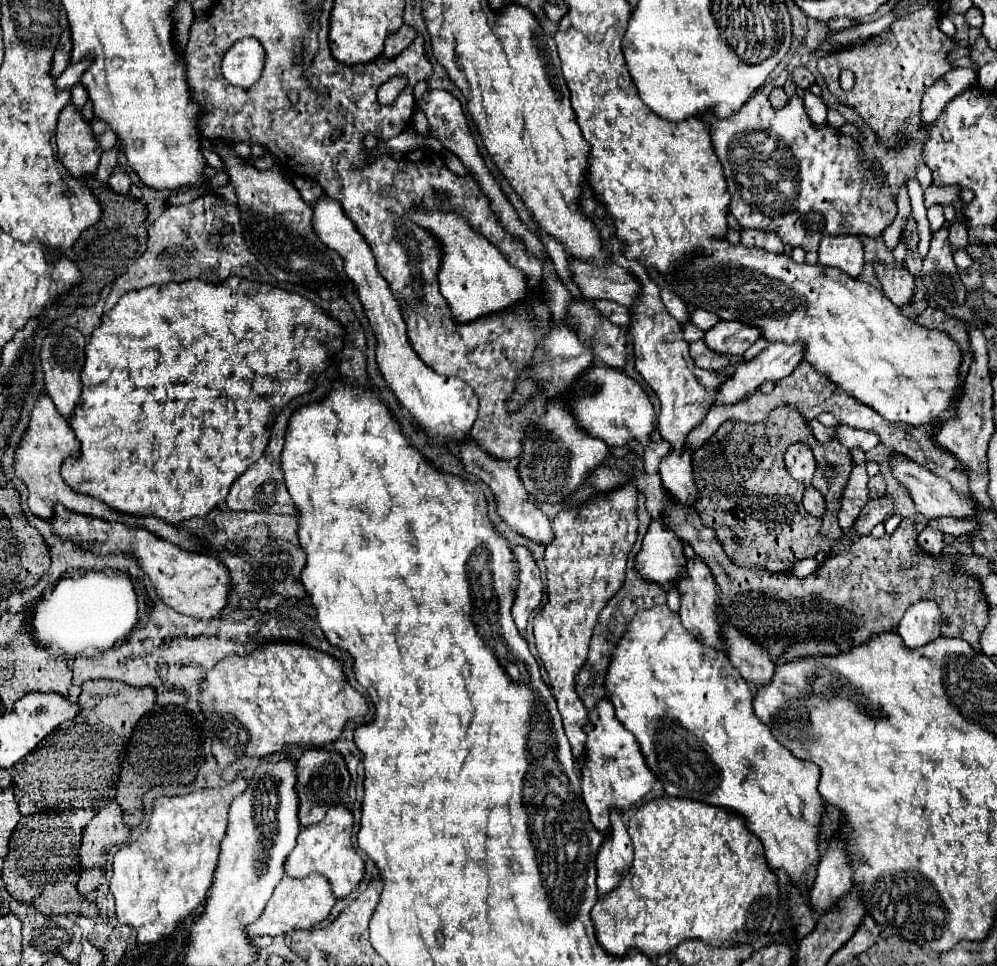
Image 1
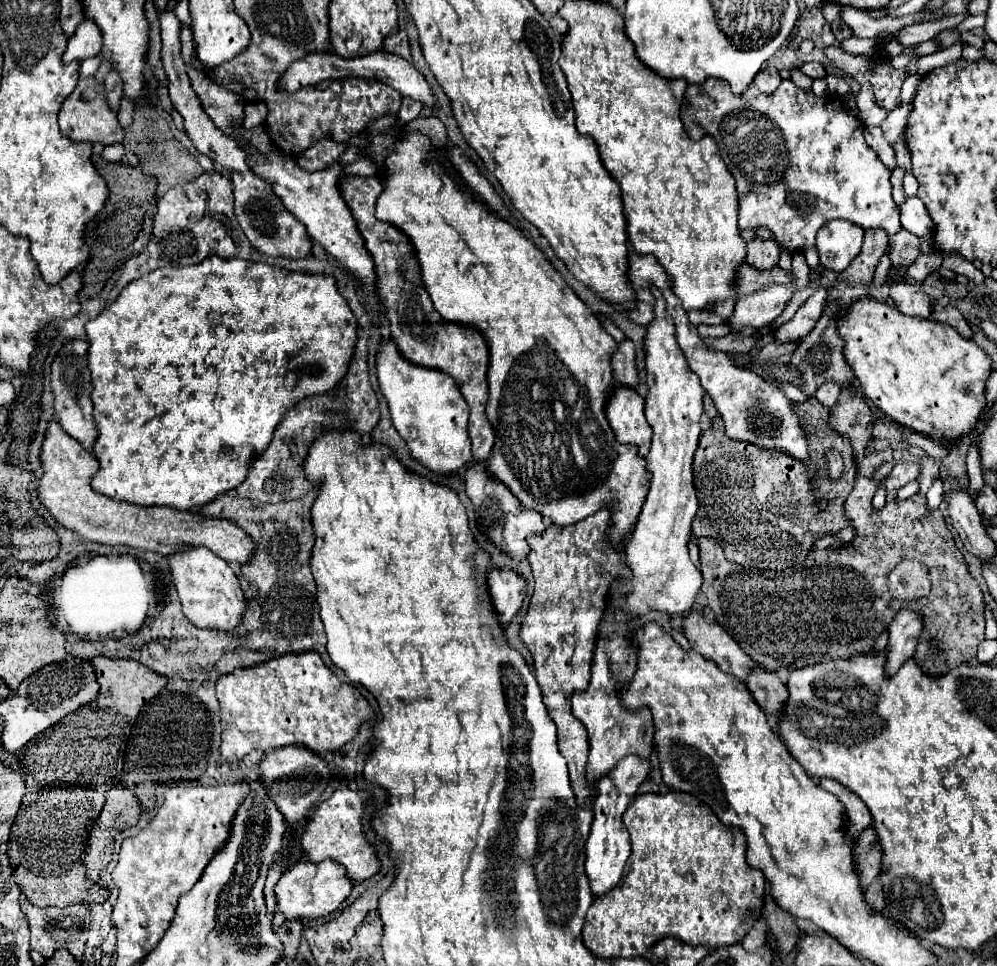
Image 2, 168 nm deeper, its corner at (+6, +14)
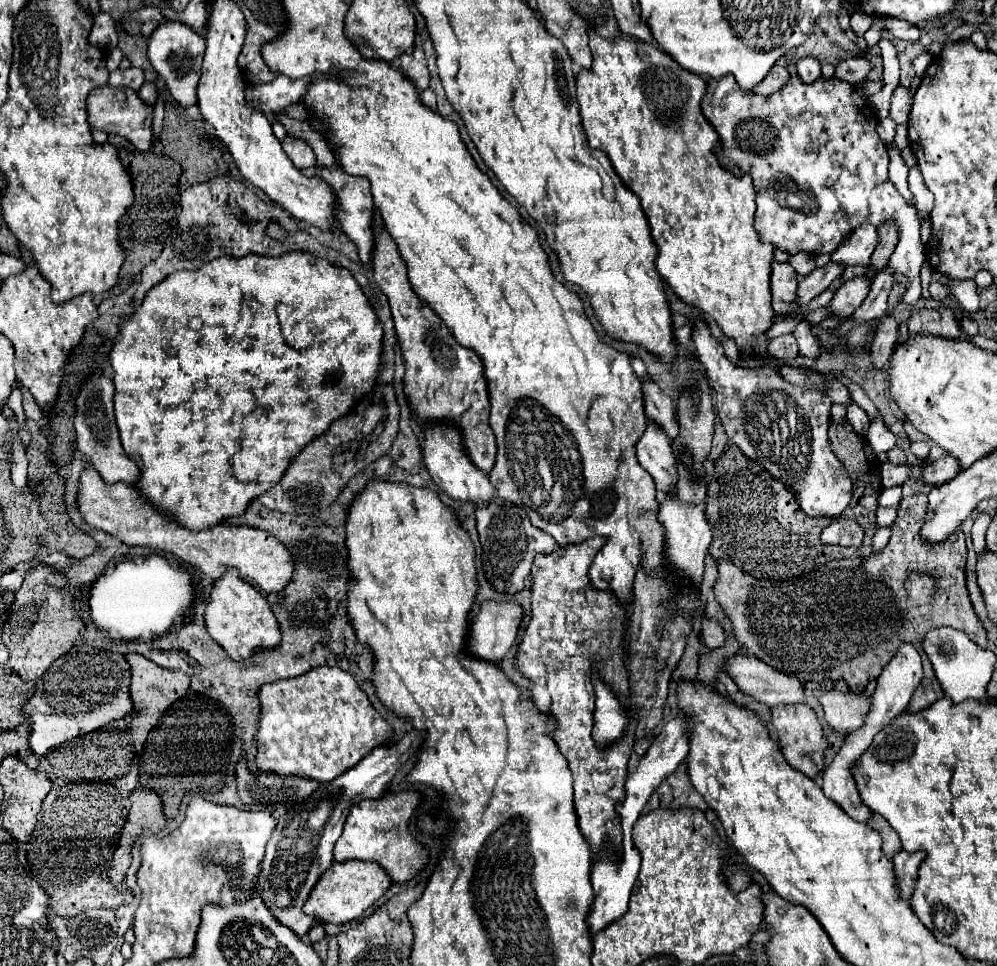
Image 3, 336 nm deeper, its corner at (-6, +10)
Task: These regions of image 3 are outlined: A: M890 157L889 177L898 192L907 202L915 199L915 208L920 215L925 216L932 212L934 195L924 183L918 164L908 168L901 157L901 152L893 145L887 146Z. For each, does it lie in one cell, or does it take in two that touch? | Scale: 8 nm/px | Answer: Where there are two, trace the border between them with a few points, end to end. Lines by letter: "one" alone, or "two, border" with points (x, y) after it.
A: two, border (909, 168), (906, 179), (908, 189), (915, 198)

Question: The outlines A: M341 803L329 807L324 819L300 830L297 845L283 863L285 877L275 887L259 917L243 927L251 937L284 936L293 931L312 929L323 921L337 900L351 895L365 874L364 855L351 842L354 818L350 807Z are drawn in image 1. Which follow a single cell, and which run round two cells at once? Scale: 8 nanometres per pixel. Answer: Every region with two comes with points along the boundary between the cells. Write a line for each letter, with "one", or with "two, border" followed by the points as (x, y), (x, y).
A: two, border (285, 876), (302, 877), (310, 873), (318, 873), (326, 880), (331, 893), (337, 899)

